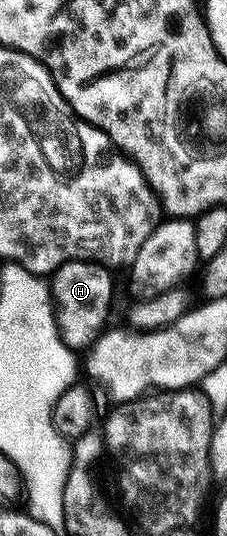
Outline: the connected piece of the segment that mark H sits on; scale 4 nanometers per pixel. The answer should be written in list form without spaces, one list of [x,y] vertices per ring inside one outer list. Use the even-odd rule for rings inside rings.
[[[75,259],[69,263],[63,263],[57,271],[52,272],[50,286],[56,309],[56,323],[60,326],[60,335],[64,339],[64,343],[73,353],[80,353],[80,350],[83,352],[85,349],[91,348],[105,330],[104,322],[107,321],[108,310],[112,307],[112,275],[113,272],[104,264],[90,263],[87,259]]]

